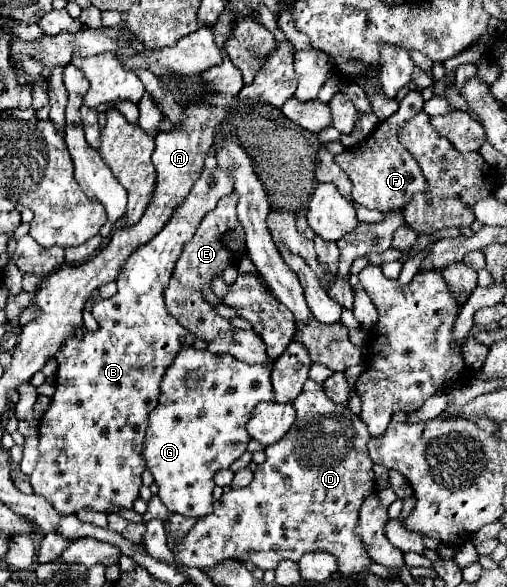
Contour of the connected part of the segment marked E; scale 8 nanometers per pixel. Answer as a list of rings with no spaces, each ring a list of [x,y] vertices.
[[[230,193],[228,197],[220,199],[220,205],[216,205],[216,209],[202,219],[196,235],[184,245],[184,251],[178,257],[172,277],[170,277],[170,283],[164,291],[168,313],[172,313],[172,317],[184,329],[188,329],[192,335],[196,335],[204,341],[210,341],[220,331],[228,331],[230,321],[220,317],[210,307],[210,303],[202,297],[200,289],[202,289],[202,285],[210,283],[214,275],[220,275],[224,271],[224,267],[228,267],[228,263],[232,263],[232,247],[234,247],[234,257],[240,257],[244,253],[242,235],[244,235],[244,231],[240,229],[240,223],[236,219],[236,195]]]

